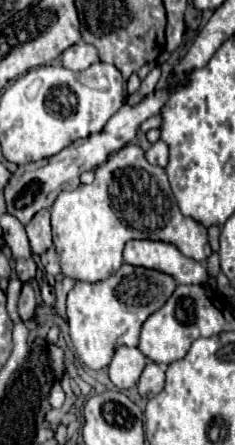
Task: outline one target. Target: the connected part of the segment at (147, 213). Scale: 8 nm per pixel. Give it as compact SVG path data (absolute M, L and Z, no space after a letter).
M126 144L104 166L96 168L92 184L80 184L76 190L62 192L50 212L62 274L78 282L92 284L118 272L124 264L122 250L130 240L168 242L196 262L204 262L212 254L206 228L182 216L164 168L148 164L144 150L136 144Z

